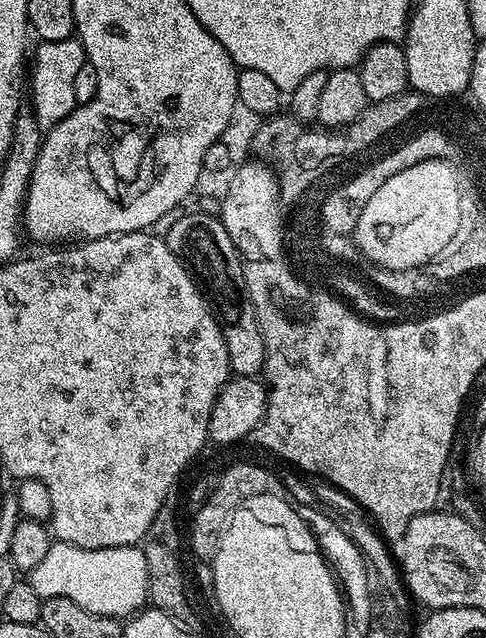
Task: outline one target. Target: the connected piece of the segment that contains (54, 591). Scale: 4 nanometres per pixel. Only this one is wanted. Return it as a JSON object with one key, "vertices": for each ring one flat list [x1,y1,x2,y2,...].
{"vertices":[[53,540,50,551,27,574,26,580,40,598,74,599,78,607,94,615,127,619,145,608,148,601,148,572,143,548,123,545,109,549,87,549,65,541]]}

